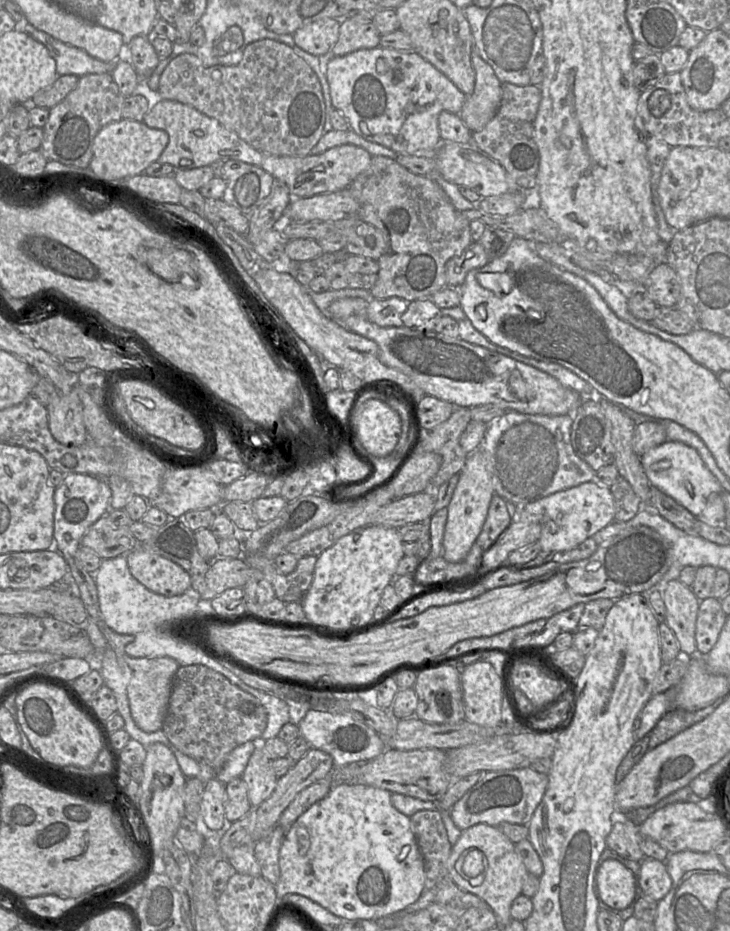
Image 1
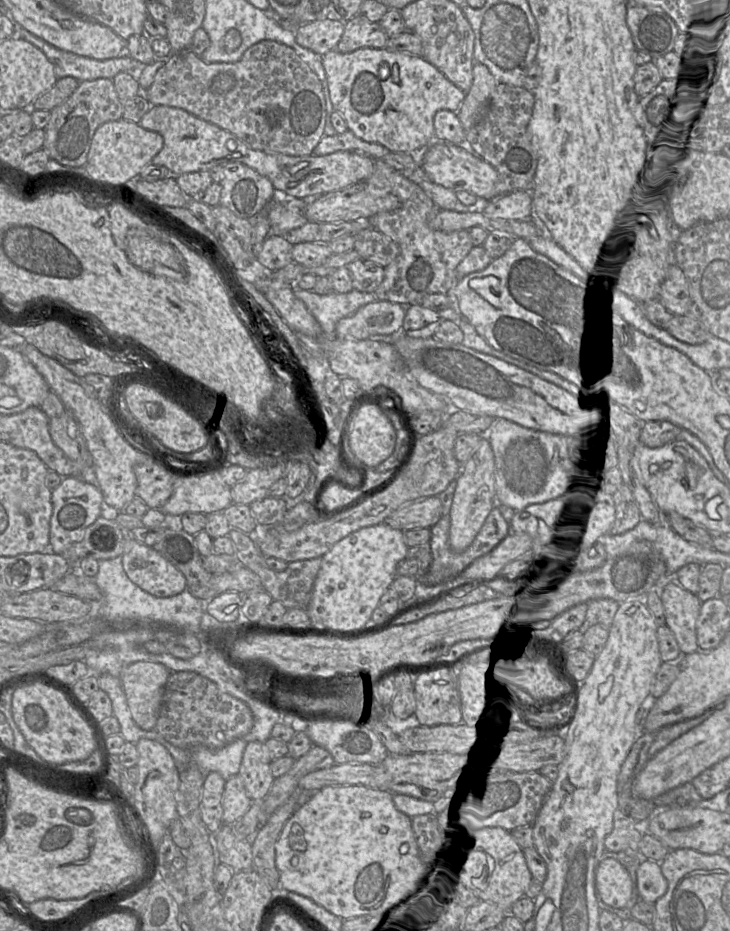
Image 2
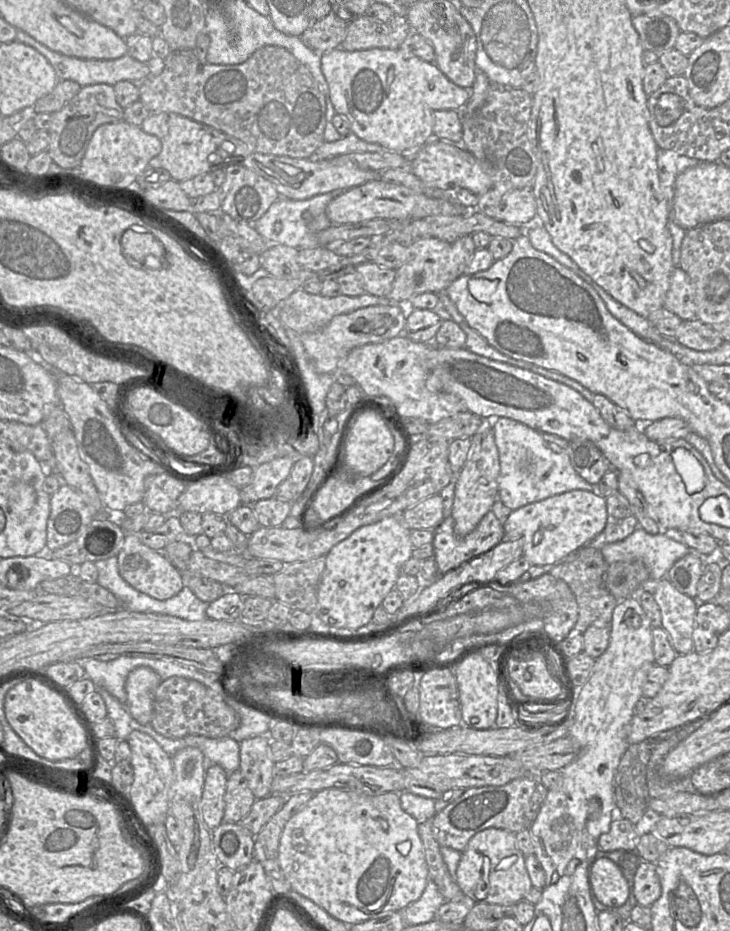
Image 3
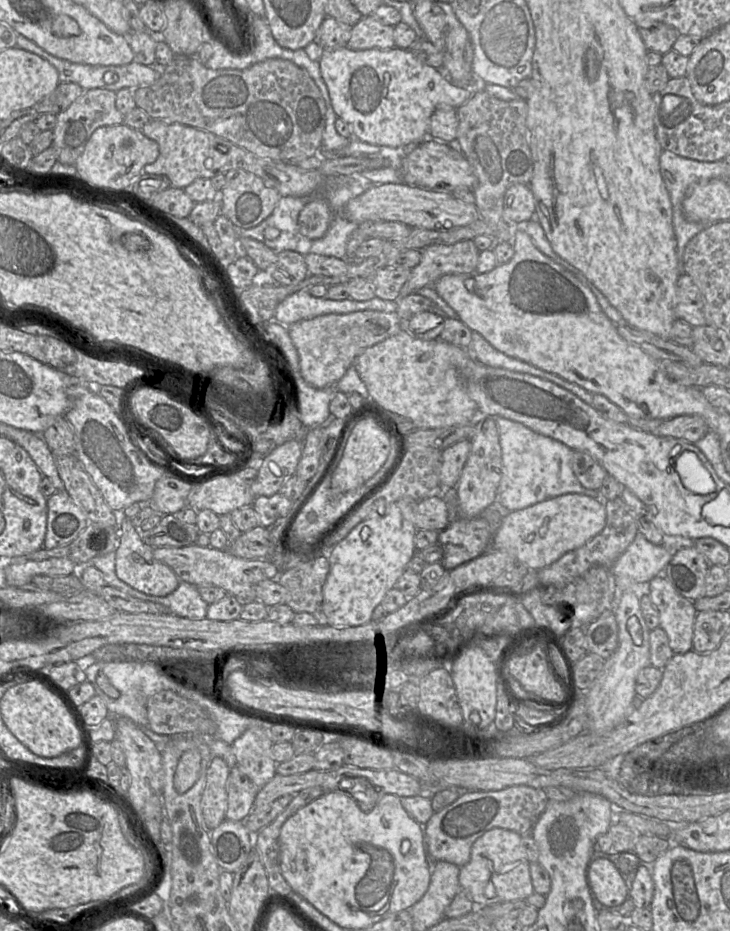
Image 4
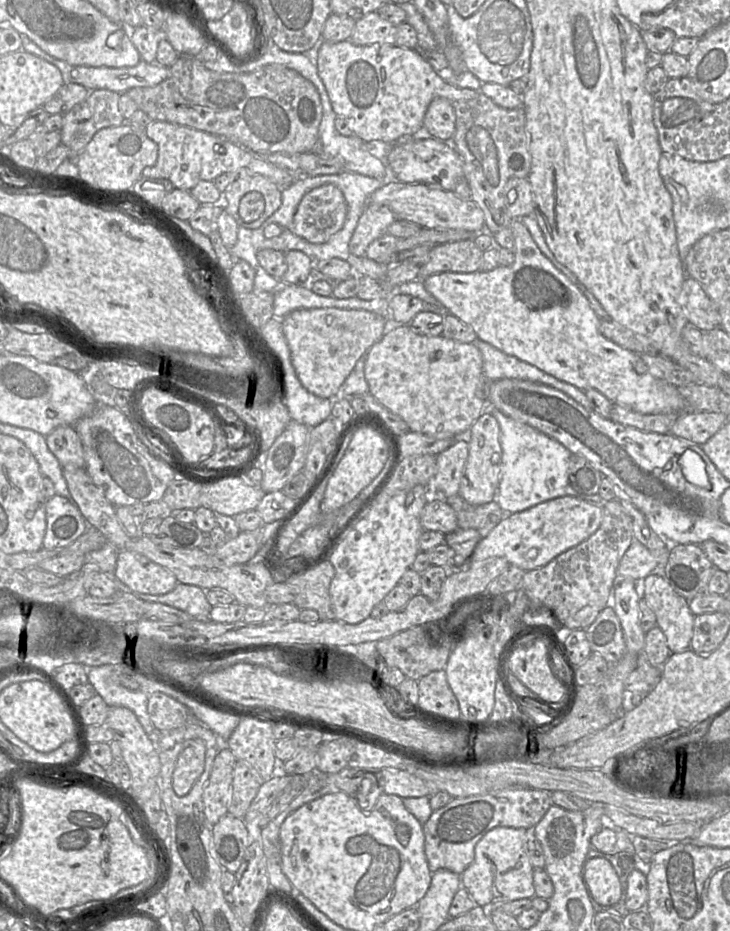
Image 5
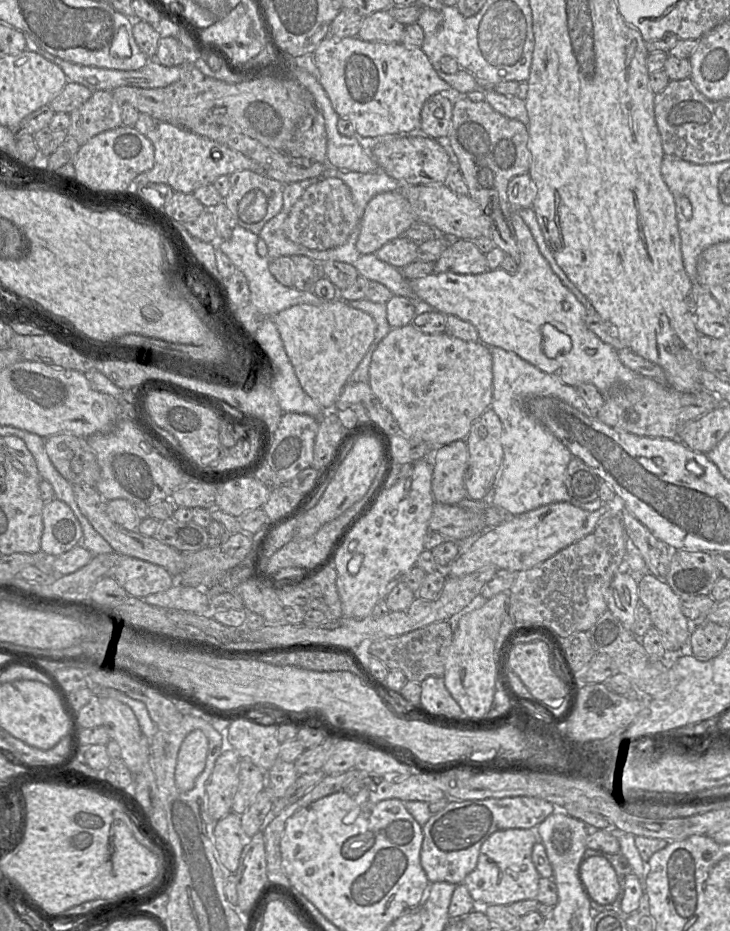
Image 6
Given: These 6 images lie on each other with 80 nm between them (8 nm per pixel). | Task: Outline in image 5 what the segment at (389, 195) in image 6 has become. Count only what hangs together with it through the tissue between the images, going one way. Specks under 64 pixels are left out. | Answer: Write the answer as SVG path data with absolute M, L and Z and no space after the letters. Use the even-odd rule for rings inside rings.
M368 204L350 240L350 253L358 257L364 256L368 246L386 234L388 227L396 220L396 216L387 206Z

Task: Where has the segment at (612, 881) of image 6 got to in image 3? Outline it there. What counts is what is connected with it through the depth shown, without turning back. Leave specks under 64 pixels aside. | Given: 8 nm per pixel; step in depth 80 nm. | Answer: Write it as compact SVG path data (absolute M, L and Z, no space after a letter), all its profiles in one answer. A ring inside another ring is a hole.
M597 858L590 867L589 880L592 891L592 899L596 898L606 907L620 907L629 897L629 886L619 866L609 858Z

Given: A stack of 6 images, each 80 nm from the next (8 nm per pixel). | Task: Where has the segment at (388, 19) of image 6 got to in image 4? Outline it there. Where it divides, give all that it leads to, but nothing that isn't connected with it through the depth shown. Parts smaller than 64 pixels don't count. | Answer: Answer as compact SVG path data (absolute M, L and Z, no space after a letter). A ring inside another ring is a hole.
M372 15L363 17L352 27L346 46L352 50L395 47L394 27L377 21Z

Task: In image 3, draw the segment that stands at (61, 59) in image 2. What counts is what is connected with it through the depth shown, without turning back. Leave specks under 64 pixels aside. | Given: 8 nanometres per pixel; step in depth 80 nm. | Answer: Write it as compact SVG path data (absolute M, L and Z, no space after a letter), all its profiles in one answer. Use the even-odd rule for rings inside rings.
M17 30L16 41L33 47L43 56L45 56L53 66L59 80L72 80L77 82L81 87L94 84L108 84L114 86L116 83L125 80L140 83L150 74L150 69L145 63L134 59L129 54L112 60L81 59L70 57L50 50L22 30Z

